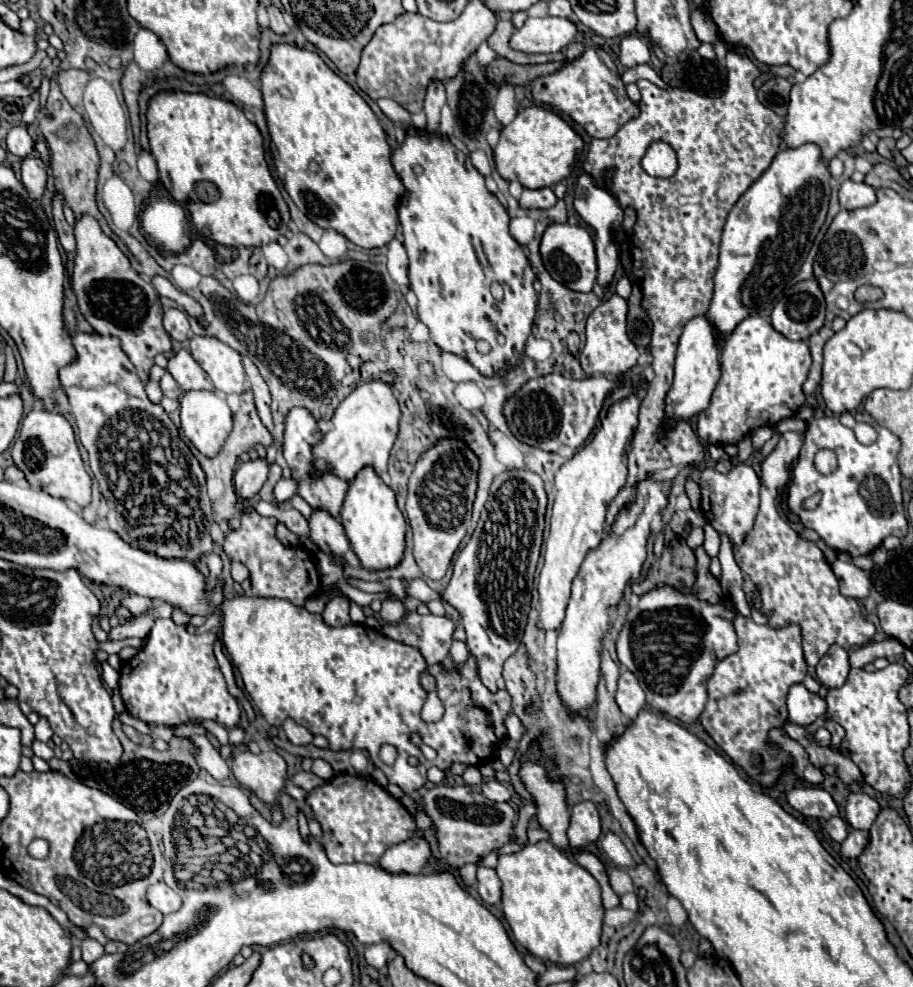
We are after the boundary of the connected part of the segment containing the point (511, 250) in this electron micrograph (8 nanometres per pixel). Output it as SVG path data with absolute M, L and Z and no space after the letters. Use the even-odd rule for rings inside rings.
M408 134L398 150L394 150L392 164L408 192L404 194L404 206L400 206L398 218L410 258L410 288L418 298L418 318L428 326L430 340L442 352L466 358L486 378L494 378L506 364L516 368L534 328L538 292L534 290L536 274L532 272L522 246L508 232L510 218L506 208L486 190L484 176L472 166L470 156L458 152L450 140L442 140L438 134ZM416 168L422 172L416 174ZM492 282L498 282L504 288L504 302L500 304L496 304L490 294ZM498 334L504 334L504 344L498 344ZM480 340L490 344L488 354L476 350L476 342Z

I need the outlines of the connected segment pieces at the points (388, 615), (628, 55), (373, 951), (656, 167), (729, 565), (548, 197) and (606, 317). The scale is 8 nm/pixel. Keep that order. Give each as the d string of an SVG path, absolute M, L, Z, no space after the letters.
M384 600L379 615L383 621L394 624L404 616L404 612L406 612L404 602L400 602L400 600Z
M638 34L624 36L622 44L620 44L620 62L626 68L634 68L638 64L648 64L650 62L648 44L642 38L638 38Z
M378 942L378 944L372 944L372 946L366 948L364 958L368 960L370 966L382 968L382 966L386 966L386 962L390 960L392 954L394 954L394 950L392 950L392 946L388 942Z
M654 142L646 150L641 165L650 176L658 176L658 178L668 178L678 168L674 150L666 142Z
M720 534L720 552L718 552L718 560L722 564L722 578L720 578L720 584L722 586L730 586L730 598L734 600L736 604L736 610L744 616L750 616L750 608L746 604L746 598L744 598L744 592L742 592L742 582L744 582L744 576L742 576L742 570L738 568L734 556L732 556L732 544L728 540L726 534Z
M540 188L540 190L524 190L518 204L520 208L552 208L556 200L558 198L554 196L552 188Z
M612 294L608 300L604 300L586 320L586 344L580 352L580 364L588 376L606 376L616 378L618 374L630 370L636 366L638 360L638 348L628 338L626 332L626 300L618 294Z

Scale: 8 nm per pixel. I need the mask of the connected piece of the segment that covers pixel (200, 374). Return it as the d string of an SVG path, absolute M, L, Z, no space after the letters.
M180 350L168 360L168 372L174 376L174 380L184 392L188 390L210 390L212 392L214 390L210 384L210 378L198 366L198 362L190 356L188 350Z

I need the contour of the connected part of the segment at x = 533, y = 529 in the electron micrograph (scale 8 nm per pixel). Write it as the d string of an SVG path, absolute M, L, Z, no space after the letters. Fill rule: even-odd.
M508 470L494 478L480 522L454 562L450 584L438 598L460 612L466 644L478 660L482 684L496 692L502 664L518 650L532 600L532 580L540 556L546 492L542 478L528 470Z

